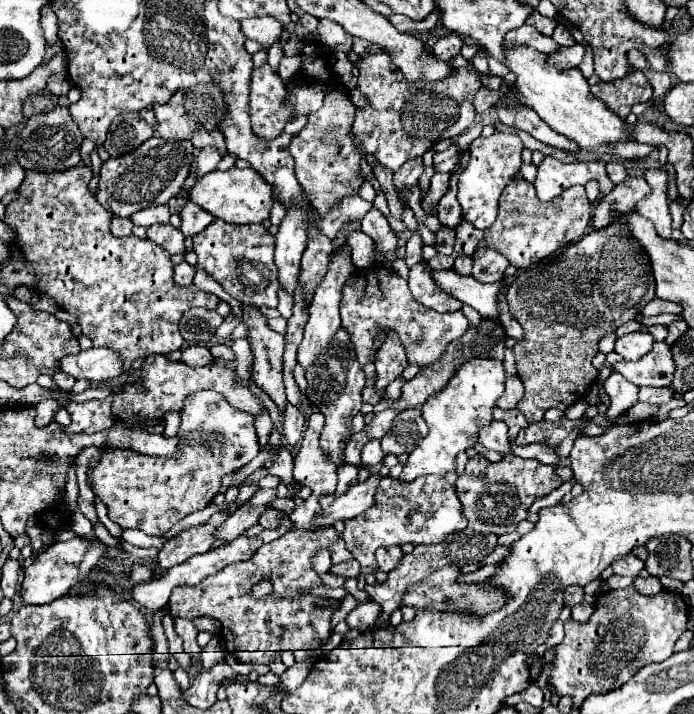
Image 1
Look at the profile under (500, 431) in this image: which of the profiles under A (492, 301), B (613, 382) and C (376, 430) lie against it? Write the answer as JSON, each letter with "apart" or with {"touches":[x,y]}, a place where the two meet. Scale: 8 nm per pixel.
{"A":"apart","B":"apart","C":"apart"}

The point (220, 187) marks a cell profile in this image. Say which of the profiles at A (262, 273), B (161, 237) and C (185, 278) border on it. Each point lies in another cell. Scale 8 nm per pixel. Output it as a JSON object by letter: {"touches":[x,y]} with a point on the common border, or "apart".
{"A":{"touches":[237,223]},"B":"apart","C":"apart"}

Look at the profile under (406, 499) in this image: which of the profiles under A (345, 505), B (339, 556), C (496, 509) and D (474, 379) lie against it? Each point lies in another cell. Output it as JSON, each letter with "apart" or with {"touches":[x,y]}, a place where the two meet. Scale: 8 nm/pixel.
{"A":{"touches":[369,507]},"B":{"touches":[347,548]},"C":{"touches":[461,506]},"D":{"touches":[421,475]}}

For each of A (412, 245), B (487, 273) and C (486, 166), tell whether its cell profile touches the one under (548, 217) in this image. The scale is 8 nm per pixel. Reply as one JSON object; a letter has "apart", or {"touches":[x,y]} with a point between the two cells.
{"A":"apart","B":{"touches":[496,251]},"C":{"touches":[498,200]}}

